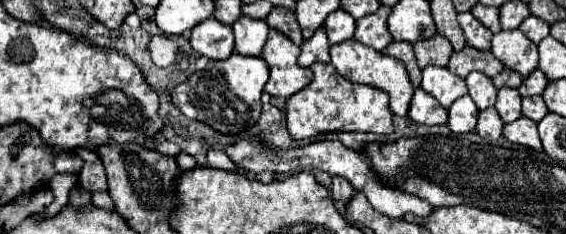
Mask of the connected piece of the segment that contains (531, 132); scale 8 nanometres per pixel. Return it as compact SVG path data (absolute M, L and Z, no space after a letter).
M520 117L520 119L504 125L504 137L512 143L520 143L520 145L526 145L526 147L532 147L532 149L540 151L542 143L540 143L536 125L538 123L528 121L528 117Z

